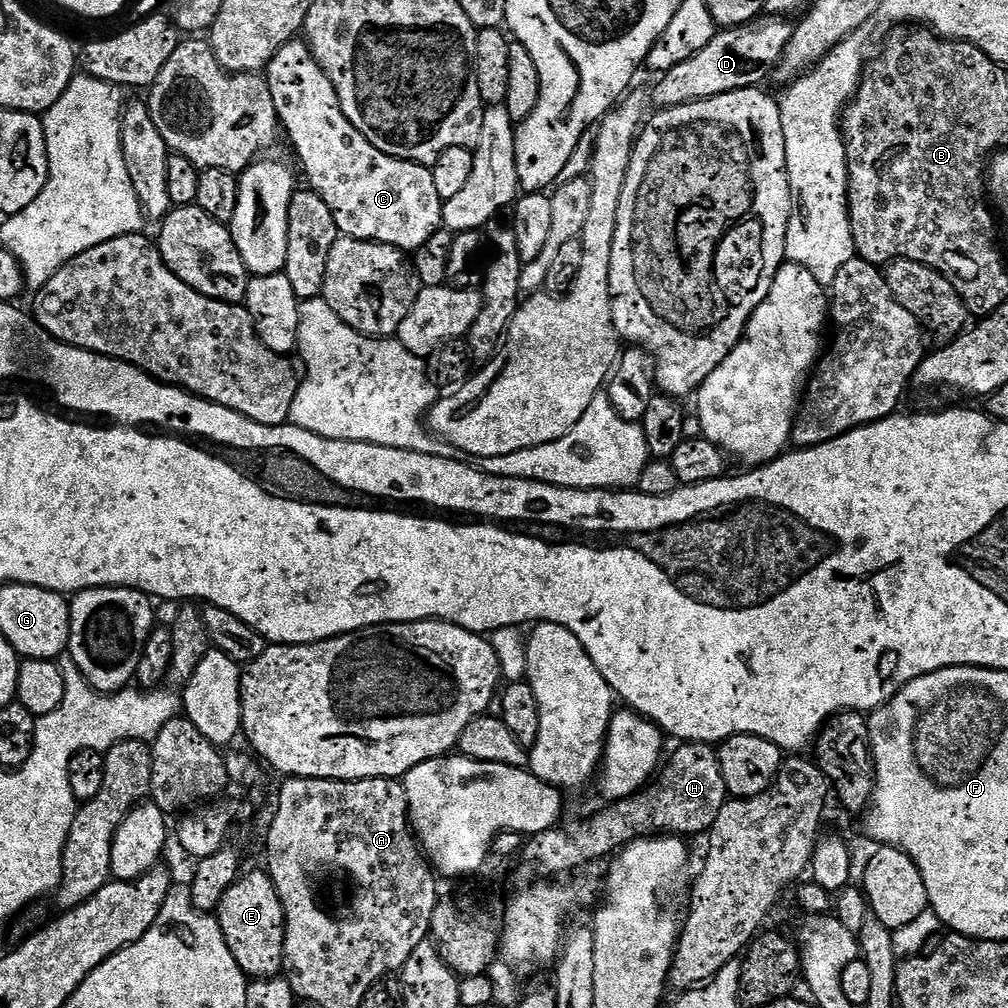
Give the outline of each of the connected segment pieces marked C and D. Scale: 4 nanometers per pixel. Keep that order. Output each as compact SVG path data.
M293 38L282 45L266 69L266 79L270 86L270 98L274 98L274 110L280 120L280 127L288 140L296 147L296 156L304 167L307 187L316 192L330 206L334 214L337 233L353 236L355 240L373 240L379 244L389 244L411 254L415 252L430 234L441 231L444 201L434 187L431 167L415 164L412 160L399 160L390 154L382 154L342 114L340 99L334 84L314 58L303 39Z
M765 15L757 18L741 28L726 28L717 31L716 36L706 46L706 50L698 50L686 62L674 66L674 70L663 73L660 80L650 92L650 100L663 110L689 104L695 100L714 98L718 94L726 94L743 88L754 88L763 85L768 75L773 75L774 69L780 63L780 56L792 37L794 27L791 19Z

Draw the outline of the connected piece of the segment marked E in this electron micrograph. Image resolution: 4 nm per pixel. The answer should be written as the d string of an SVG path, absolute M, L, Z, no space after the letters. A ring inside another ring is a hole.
M245 871L234 886L226 890L226 896L214 915L226 938L226 946L230 946L230 954L234 954L234 962L238 962L245 976L266 980L281 975L284 966L284 911L278 890L274 890L274 882L267 871Z

